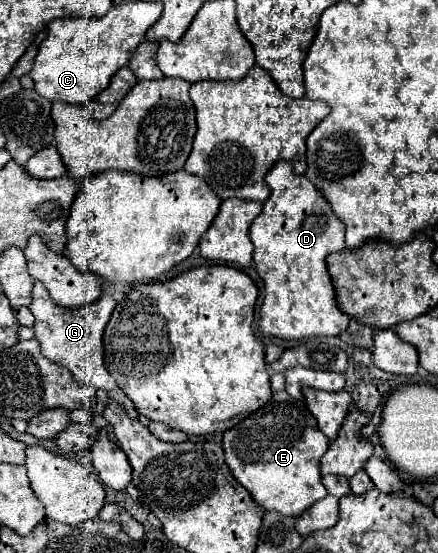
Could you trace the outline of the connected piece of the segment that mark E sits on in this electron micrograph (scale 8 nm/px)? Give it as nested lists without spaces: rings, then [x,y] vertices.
[[[286,391],[272,393],[272,399],[264,407],[248,415],[236,427],[228,429],[224,433],[222,445],[232,475],[242,487],[250,491],[250,495],[262,509],[278,511],[288,517],[298,517],[300,513],[304,513],[304,509],[326,497],[326,489],[322,485],[322,475],[320,475],[320,459],[328,451],[330,439],[318,429],[318,423],[314,415],[308,411],[306,403],[292,399]]]

